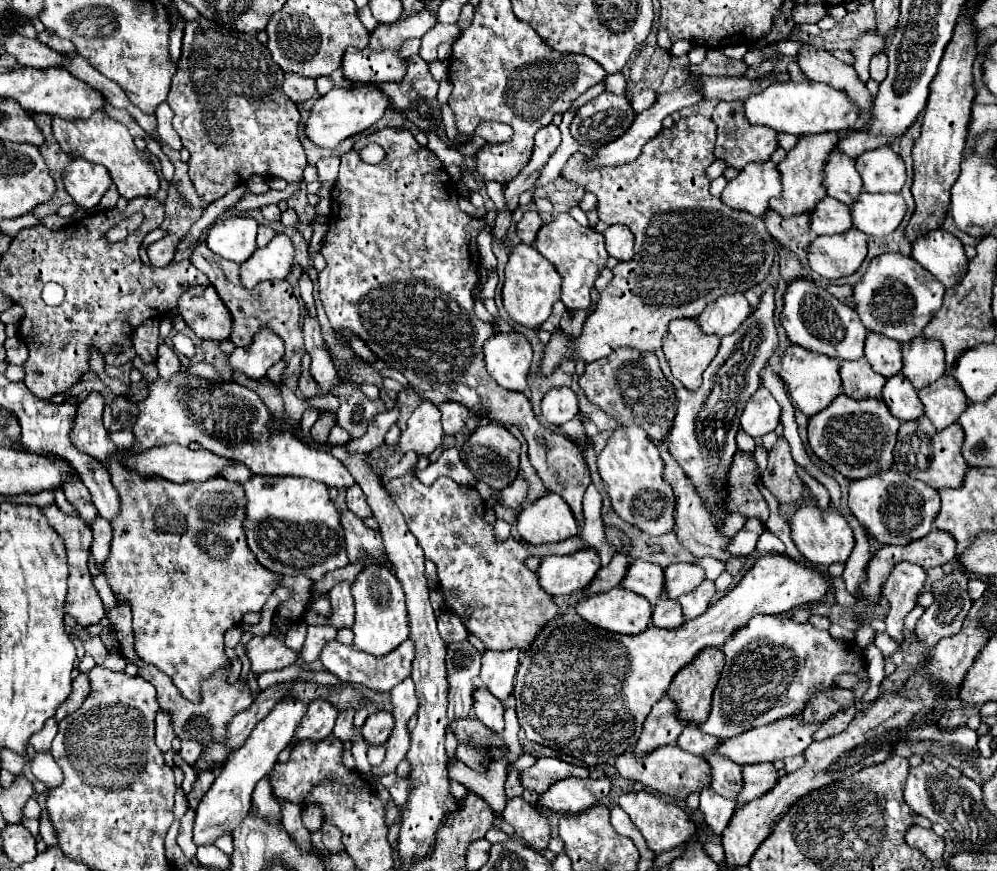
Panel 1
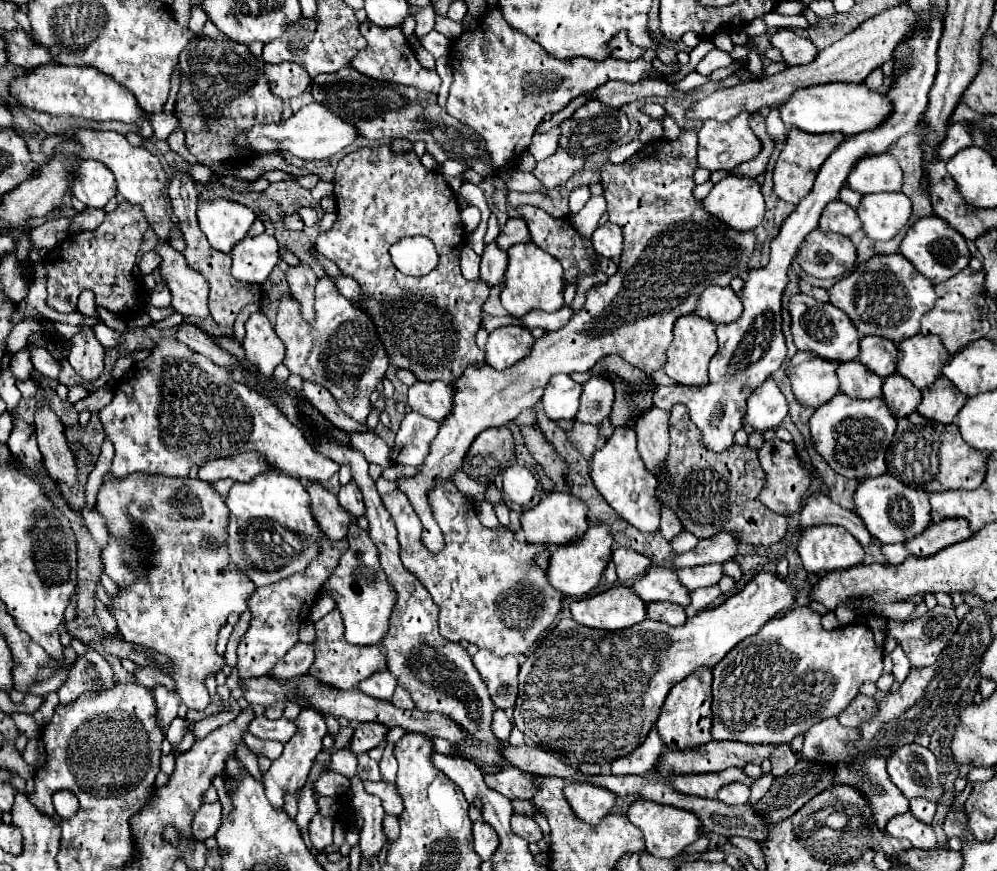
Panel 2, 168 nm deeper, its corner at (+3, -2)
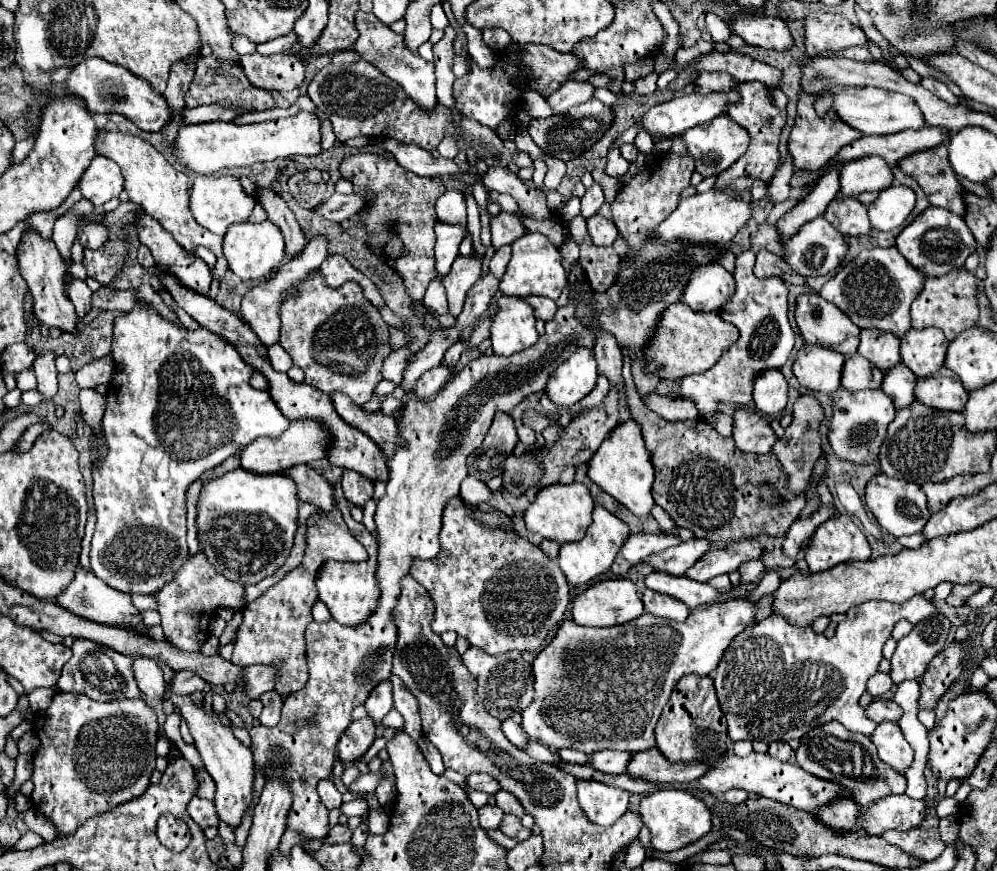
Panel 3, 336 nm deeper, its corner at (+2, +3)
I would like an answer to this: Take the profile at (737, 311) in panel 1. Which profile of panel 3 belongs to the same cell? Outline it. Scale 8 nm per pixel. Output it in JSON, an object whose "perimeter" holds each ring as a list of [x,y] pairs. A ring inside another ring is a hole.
{"perimeter":[[[719,263],[703,265],[693,271],[683,303],[687,303],[693,311],[719,311],[733,297],[733,293],[735,281],[727,269]]]}

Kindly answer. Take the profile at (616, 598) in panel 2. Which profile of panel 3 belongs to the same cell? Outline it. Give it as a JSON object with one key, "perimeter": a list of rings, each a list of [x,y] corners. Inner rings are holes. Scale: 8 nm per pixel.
{"perimeter":[[[607,579],[601,583],[595,583],[587,591],[575,597],[573,601],[573,621],[577,625],[587,625],[587,627],[611,627],[611,625],[623,625],[633,621],[635,617],[643,615],[643,601],[637,595],[637,589],[633,581],[629,579]]]}

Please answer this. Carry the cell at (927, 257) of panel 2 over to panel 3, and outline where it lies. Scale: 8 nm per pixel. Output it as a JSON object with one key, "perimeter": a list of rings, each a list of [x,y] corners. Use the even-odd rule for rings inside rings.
{"perimeter":[[[927,207],[919,217],[915,217],[911,225],[907,225],[899,233],[897,249],[923,275],[941,277],[951,269],[963,267],[965,259],[977,249],[977,241],[975,237],[971,237],[971,231],[963,217],[939,207]]]}

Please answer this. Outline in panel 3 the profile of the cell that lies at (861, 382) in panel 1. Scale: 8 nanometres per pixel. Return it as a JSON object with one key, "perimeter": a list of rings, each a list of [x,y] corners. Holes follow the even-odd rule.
{"perimeter":[[[859,353],[845,359],[841,385],[847,391],[879,389],[881,381],[883,381],[883,371],[877,369],[875,365],[871,365],[865,357],[859,357]]]}

